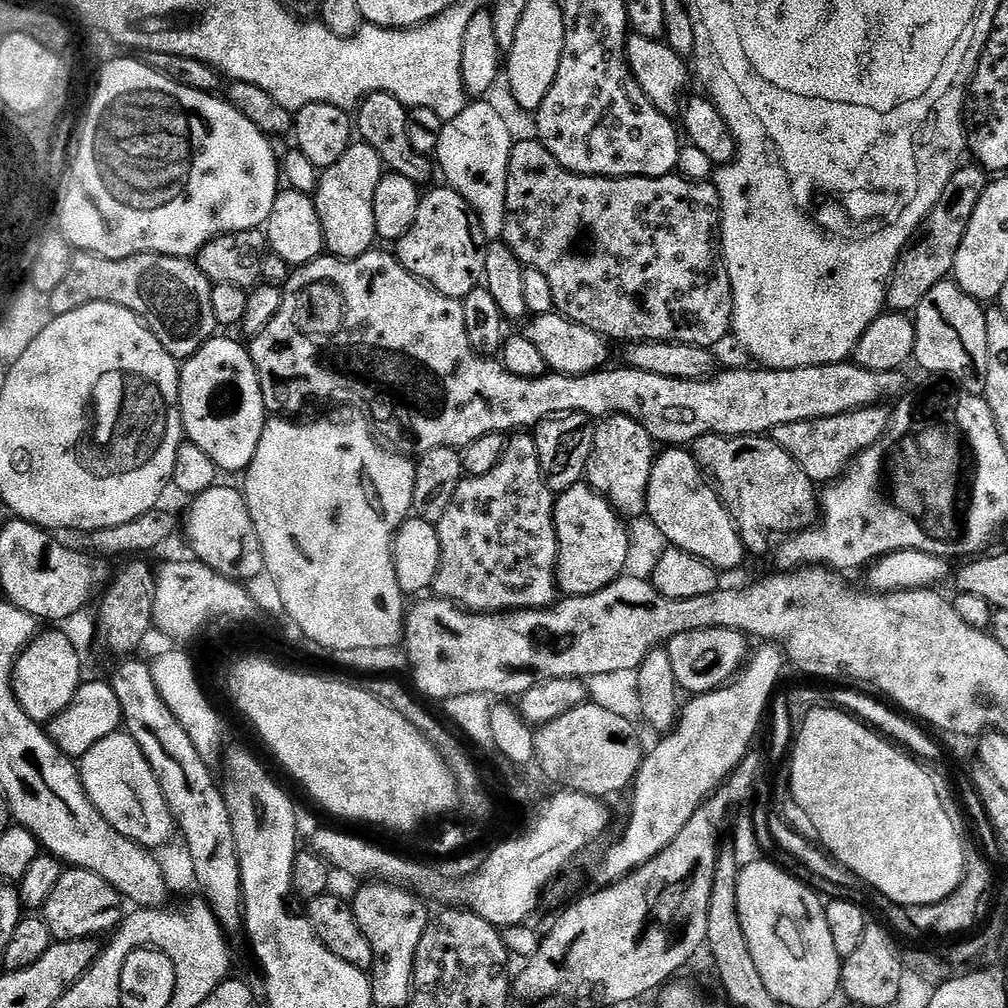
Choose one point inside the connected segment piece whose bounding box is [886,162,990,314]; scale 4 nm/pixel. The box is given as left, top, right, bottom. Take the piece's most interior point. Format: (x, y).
(928, 258)

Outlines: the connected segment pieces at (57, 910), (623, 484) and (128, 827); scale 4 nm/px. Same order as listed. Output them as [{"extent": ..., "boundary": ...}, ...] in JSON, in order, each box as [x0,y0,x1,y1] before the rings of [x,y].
[{"extent":[42,867,122,941],"boundary":[[[69,867],[61,871],[42,904],[42,918],[57,941],[88,940],[92,936],[111,933],[122,921],[122,897],[110,882],[86,868]]]},{"extent":[586,416,658,513],"boundary":[[[609,416],[595,425],[592,452],[588,455],[586,480],[617,512],[643,513],[648,499],[652,465],[658,455],[652,435],[628,416]]]},{"extent":[78,730,174,850],"boundary":[[[121,730],[102,738],[102,742],[79,757],[78,767],[90,802],[119,835],[147,850],[157,850],[173,839],[174,821],[158,778],[150,762],[146,762],[138,742],[134,742],[127,731]]]}]

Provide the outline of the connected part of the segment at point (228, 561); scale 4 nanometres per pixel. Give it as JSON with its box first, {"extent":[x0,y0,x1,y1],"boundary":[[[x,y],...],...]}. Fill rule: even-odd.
{"extent":[186,487,265,582],"boundary":[[[239,487],[211,488],[195,497],[191,504],[192,509],[188,512],[186,539],[199,563],[213,568],[218,575],[229,581],[247,582],[265,571],[264,551],[254,522],[250,518],[250,510],[244,501],[243,491]]]}

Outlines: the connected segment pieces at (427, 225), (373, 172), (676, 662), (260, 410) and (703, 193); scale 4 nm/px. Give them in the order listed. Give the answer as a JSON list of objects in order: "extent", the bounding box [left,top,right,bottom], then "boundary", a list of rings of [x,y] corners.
[{"extent":[395,186,485,301],"boundary":[[[449,186],[433,192],[425,191],[420,198],[414,226],[395,245],[400,265],[452,300],[463,301],[475,288],[481,287],[484,275],[485,249],[480,248],[480,223],[471,206]]]},{"extent":[314,142,385,260],"boundary":[[[363,142],[349,144],[346,154],[342,154],[334,166],[320,172],[314,199],[322,222],[324,247],[331,255],[340,260],[353,260],[373,251],[375,244],[372,243],[378,240],[374,222],[374,190],[378,190],[378,182],[385,172],[378,153]]]},{"extent":[666,628,745,694],"boundary":[[[711,628],[678,634],[667,641],[666,651],[674,670],[677,685],[688,694],[713,692],[722,684],[727,684],[737,670],[745,663],[745,633],[735,632],[729,628]]]},{"extent":[180,339,266,473],"boundary":[[[220,339],[208,340],[195,354],[183,361],[180,370],[180,420],[184,423],[185,437],[198,446],[198,450],[206,450],[221,473],[243,473],[252,464],[258,450],[266,423],[266,409],[251,351],[236,340]]]},{"extent":[502,141,732,349],"boundary":[[[540,141],[513,143],[509,158],[508,181],[505,190],[505,220],[502,243],[516,255],[524,268],[533,268],[550,284],[555,311],[575,324],[586,326],[609,342],[670,342],[693,344],[713,349],[715,343],[730,335],[732,330],[732,284],[718,263],[718,225],[720,222],[720,196],[712,182],[685,180],[679,174],[667,176],[579,176],[567,172],[546,150]]]}]

